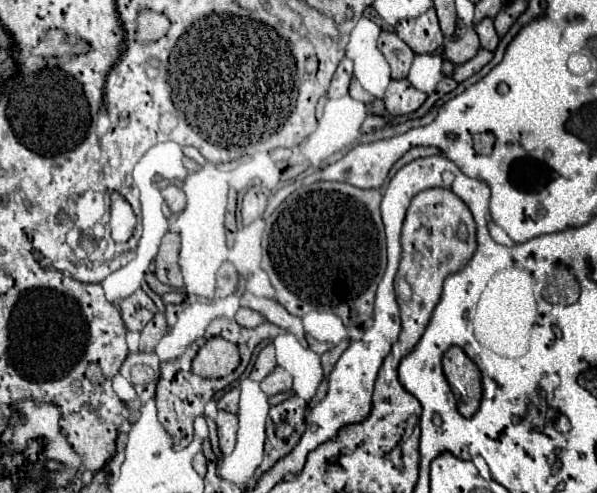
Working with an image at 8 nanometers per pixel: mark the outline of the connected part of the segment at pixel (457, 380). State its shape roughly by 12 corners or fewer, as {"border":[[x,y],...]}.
{"border":[[461,347],[443,355],[443,373],[463,417],[481,401],[481,373]]}

